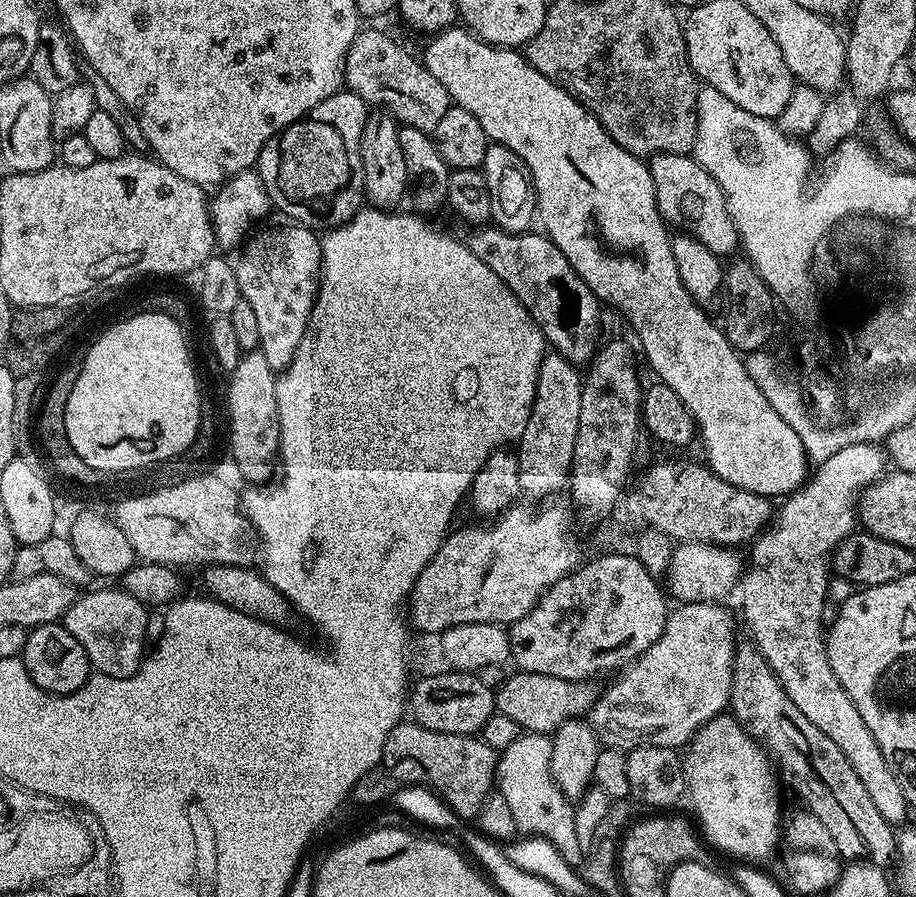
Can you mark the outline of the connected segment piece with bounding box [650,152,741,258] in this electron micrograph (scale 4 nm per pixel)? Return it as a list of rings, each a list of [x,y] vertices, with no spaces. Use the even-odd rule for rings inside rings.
[[[661,152],[651,157],[650,167],[656,187],[656,205],[669,225],[681,224],[684,227],[681,229],[687,230],[702,242],[702,246],[721,258],[727,258],[735,248],[737,251],[741,243],[740,233],[736,231],[722,186],[718,186],[716,179],[699,164],[695,155]]]

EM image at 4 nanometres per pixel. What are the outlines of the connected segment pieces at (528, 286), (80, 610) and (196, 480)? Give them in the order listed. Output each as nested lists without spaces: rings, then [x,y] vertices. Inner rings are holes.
[[[476,226],[471,230],[473,232],[466,236],[468,248],[478,258],[482,258],[482,262],[486,262],[486,266],[490,266],[490,270],[494,270],[494,274],[498,274],[501,282],[524,303],[528,313],[539,324],[545,341],[551,347],[553,344],[556,347],[553,349],[572,364],[587,365],[597,351],[598,341],[601,339],[599,336],[602,302],[592,293],[590,286],[586,286],[586,282],[576,273],[574,266],[570,266],[566,254],[562,254],[560,247],[549,240],[547,235],[541,234],[539,231],[536,233],[536,230],[507,232],[495,226]]]
[[[120,586],[96,588],[93,592],[77,595],[66,610],[63,626],[78,638],[82,650],[86,650],[89,665],[101,676],[126,678],[139,670],[146,655],[144,639],[148,636],[148,612],[146,605]]]
[[[192,476],[157,492],[118,501],[114,519],[130,538],[137,557],[149,564],[225,564],[247,568],[258,560],[258,533],[241,508],[238,492],[236,496],[222,477]]]

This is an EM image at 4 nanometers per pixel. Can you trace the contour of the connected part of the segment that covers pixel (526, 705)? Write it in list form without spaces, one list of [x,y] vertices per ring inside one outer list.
[[[515,671],[505,677],[495,691],[496,709],[514,722],[523,731],[551,735],[570,719],[583,717],[594,705],[598,696],[587,681],[566,680],[548,674]]]

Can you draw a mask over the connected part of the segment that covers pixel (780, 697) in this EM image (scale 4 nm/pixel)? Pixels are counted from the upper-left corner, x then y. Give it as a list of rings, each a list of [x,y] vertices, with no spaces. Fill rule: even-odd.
[[[737,643],[732,658],[732,698],[730,701],[731,715],[744,725],[745,730],[753,737],[761,734],[770,727],[770,719],[787,718],[794,722],[797,733],[804,736],[807,748],[810,749],[810,766],[816,772],[819,779],[826,784],[827,790],[834,794],[834,799],[839,803],[843,812],[819,812],[816,815],[830,830],[830,838],[834,838],[834,846],[838,846],[841,857],[848,862],[863,862],[877,866],[888,866],[893,863],[896,854],[896,837],[893,825],[888,823],[882,814],[878,814],[878,806],[870,799],[866,786],[862,786],[862,778],[854,774],[850,762],[846,762],[840,755],[838,746],[798,710],[794,702],[786,694],[786,690],[780,685],[776,673],[764,660],[755,643]]]

